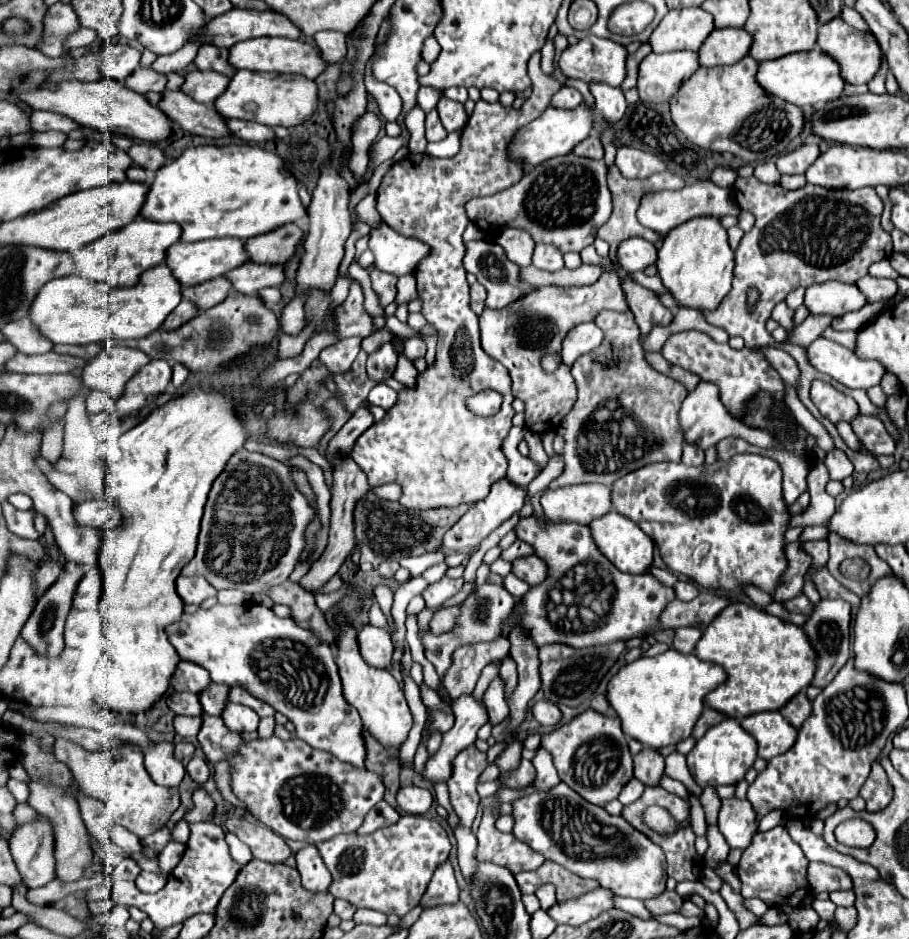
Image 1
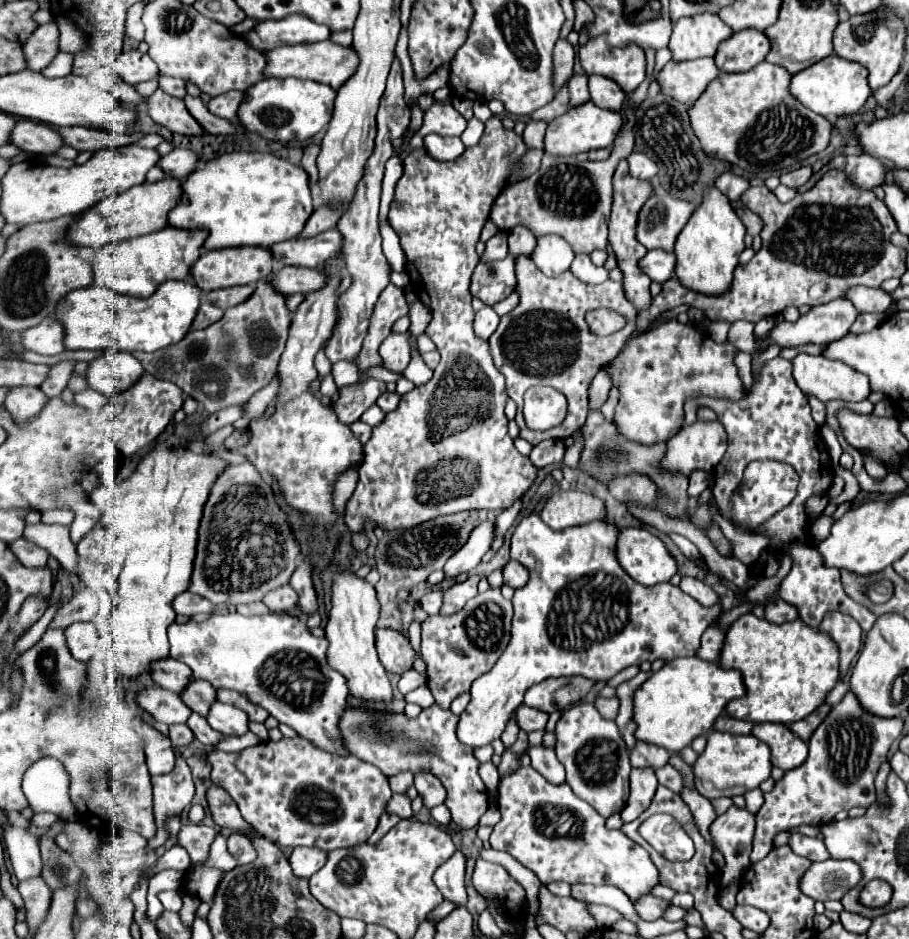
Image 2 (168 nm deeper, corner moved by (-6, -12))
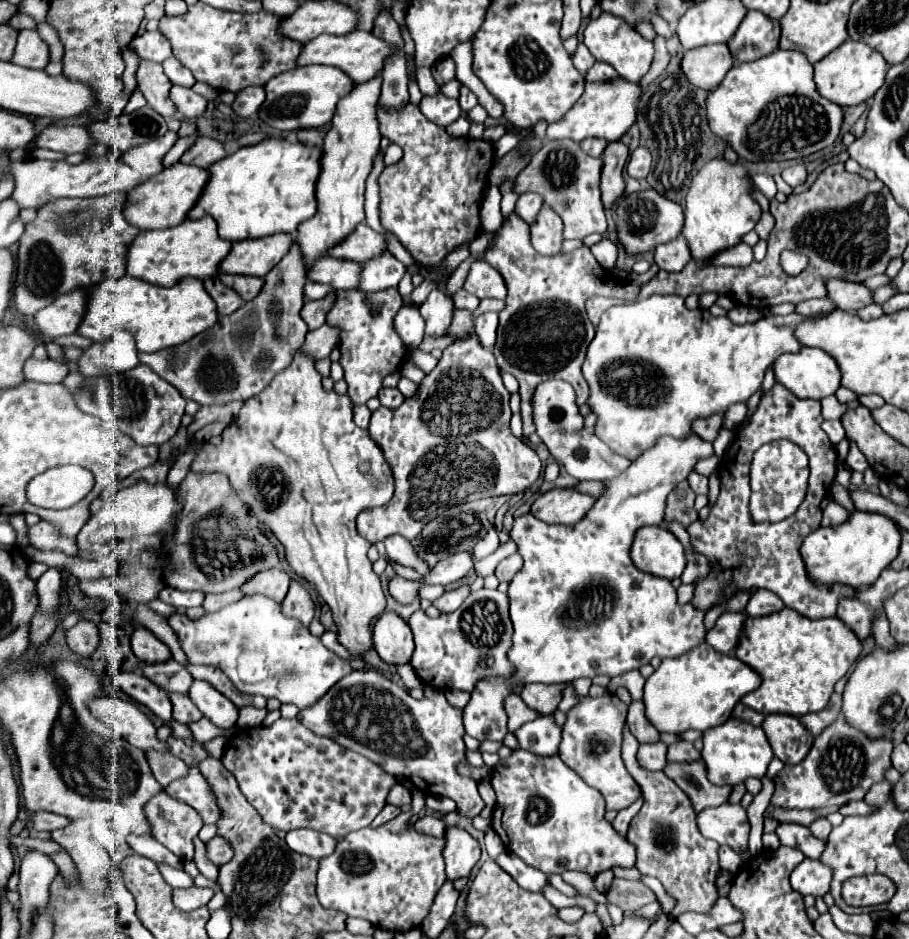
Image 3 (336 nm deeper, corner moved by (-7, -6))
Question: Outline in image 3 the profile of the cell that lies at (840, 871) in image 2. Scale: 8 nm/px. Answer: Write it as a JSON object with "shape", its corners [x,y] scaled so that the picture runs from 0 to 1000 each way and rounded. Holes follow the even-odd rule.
{"shape":[[[884,915],[869,932],[869,942],[873,949],[880,953],[895,953],[902,955],[913,949],[913,936],[915,936],[915,925],[895,917],[895,915]]]}

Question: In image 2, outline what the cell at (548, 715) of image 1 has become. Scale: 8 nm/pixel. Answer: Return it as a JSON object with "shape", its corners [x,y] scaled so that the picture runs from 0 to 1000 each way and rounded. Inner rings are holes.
{"shape":[[[573,751],[569,757],[567,757],[567,764],[569,764],[569,772],[571,776],[584,781],[584,778],[597,778],[600,776],[600,770],[604,766],[602,759],[593,757],[593,755],[584,755],[580,751]]]}

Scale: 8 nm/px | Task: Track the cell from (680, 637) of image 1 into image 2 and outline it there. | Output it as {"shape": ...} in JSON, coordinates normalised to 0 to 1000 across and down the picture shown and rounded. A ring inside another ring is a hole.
{"shape":[[[780,668],[771,678],[771,689],[769,689],[767,700],[773,704],[789,704],[791,693],[795,689],[795,681],[798,681],[798,672],[789,668]]]}

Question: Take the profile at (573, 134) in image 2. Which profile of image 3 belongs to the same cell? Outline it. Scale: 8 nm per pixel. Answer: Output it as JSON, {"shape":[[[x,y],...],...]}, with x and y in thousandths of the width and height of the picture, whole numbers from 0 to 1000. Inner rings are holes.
{"shape":[[[684,82],[671,84],[669,88],[645,88],[640,103],[629,112],[629,116],[620,122],[620,127],[603,133],[601,146],[603,148],[629,148],[636,152],[647,146],[662,146],[667,150],[678,150],[700,129],[704,103],[706,103],[704,88],[691,88]]]}

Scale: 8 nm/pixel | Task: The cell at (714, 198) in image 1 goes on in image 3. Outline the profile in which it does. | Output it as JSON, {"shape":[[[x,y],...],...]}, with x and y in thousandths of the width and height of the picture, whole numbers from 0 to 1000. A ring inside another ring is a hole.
{"shape":[[[719,201],[702,203],[702,206],[691,206],[680,214],[680,220],[675,225],[675,237],[680,246],[680,259],[686,263],[691,272],[704,272],[711,267],[719,267],[722,261],[735,259],[746,252],[750,246],[750,235],[752,235],[752,225],[746,216],[728,210]]]}

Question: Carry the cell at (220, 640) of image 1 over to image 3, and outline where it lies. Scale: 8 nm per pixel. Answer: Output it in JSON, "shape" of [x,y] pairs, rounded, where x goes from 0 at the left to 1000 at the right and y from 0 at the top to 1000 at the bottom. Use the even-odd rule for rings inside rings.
{"shape":[[[290,634],[266,636],[262,642],[238,653],[227,653],[220,659],[189,655],[185,663],[196,674],[209,706],[238,708],[266,738],[290,740],[293,744],[304,742],[330,755],[343,751],[387,715],[381,702],[361,693],[354,683],[341,676],[326,659],[310,655],[308,642]]]}

